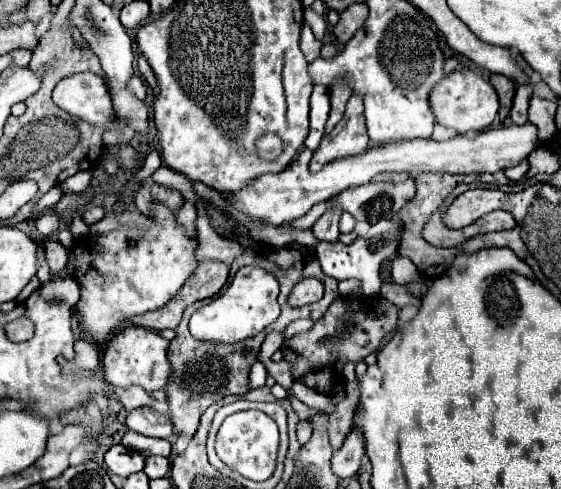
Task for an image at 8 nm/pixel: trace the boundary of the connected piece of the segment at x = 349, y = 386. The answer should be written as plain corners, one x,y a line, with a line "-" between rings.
348,362
343,369
343,376
346,382
346,396
343,400
339,400
335,404
333,414
329,414
329,440
333,450
337,452
343,444
343,440
347,438
347,434
351,432
351,420
353,420
353,410
355,404
359,402
359,386
356,380
355,364

